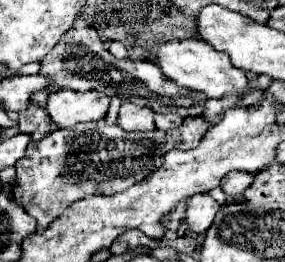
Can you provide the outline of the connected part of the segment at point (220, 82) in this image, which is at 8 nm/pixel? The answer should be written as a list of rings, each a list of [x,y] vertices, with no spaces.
[[[182,39],[182,41],[166,41],[156,45],[148,57],[156,57],[162,73],[176,81],[178,85],[184,85],[186,89],[202,91],[208,99],[220,99],[228,93],[238,93],[240,107],[252,107],[264,99],[264,91],[260,89],[250,89],[250,81],[244,71],[236,69],[228,57],[228,53],[216,51],[212,45],[204,43],[202,39]]]

